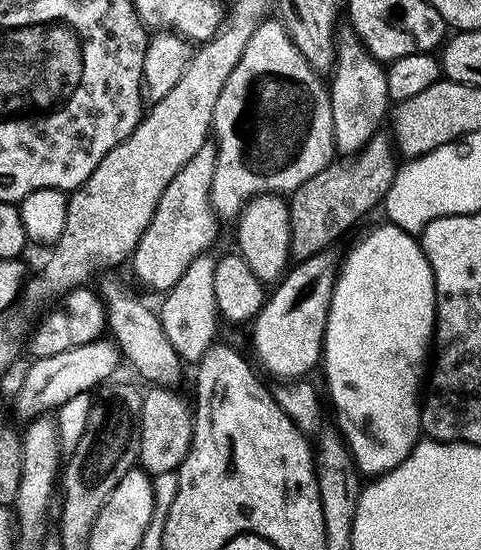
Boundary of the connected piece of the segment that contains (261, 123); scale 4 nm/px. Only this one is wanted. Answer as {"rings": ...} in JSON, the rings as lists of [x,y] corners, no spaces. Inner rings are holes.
{"rings":[[[265,19],[258,30],[254,30],[214,106],[211,135],[216,145],[216,165],[212,179],[212,208],[217,217],[239,217],[244,205],[254,196],[294,193],[307,179],[333,162],[337,151],[329,85],[320,80],[323,80],[321,73],[306,62],[279,19]]]}

